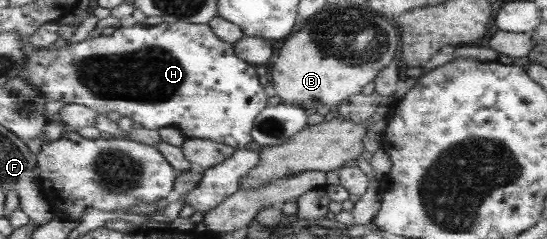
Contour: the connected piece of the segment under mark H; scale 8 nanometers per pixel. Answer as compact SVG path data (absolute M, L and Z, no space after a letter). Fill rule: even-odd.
M178 21L177 23L161 22L160 25L147 26L144 23L136 23L134 26L116 28L113 34L103 35L85 39L82 42L67 44L66 46L56 48L29 49L25 62L28 78L26 81L33 87L40 89L45 97L50 101L64 101L68 104L79 104L90 107L99 114L111 113L116 111L120 116L127 116L133 122L140 123L145 129L161 129L162 127L179 128L187 138L197 138L211 140L217 143L224 143L236 150L243 150L245 145L253 141L252 131L257 116L267 107L269 99L265 93L264 80L257 75L255 66L241 59L236 54L233 44L222 40L216 35L213 28L207 25L197 23L187 23Z

